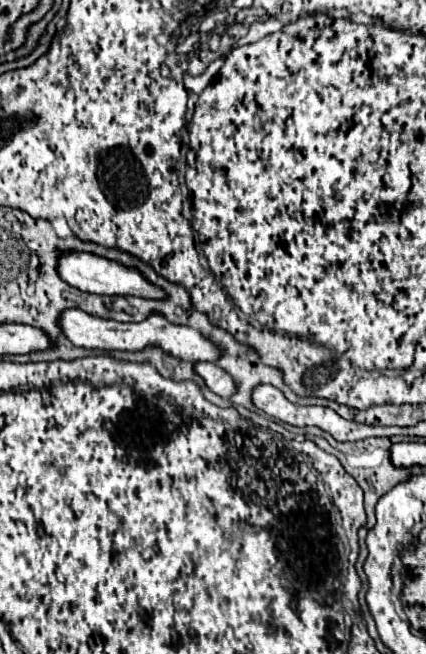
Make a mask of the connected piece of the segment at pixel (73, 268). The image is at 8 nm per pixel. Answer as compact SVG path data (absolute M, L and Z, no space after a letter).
M73 253L73 255L63 255L59 259L59 275L65 279L69 285L97 293L97 295L137 295L137 297L151 297L151 299L163 299L165 293L157 287L153 287L137 269L127 269L115 261L107 261L89 253Z

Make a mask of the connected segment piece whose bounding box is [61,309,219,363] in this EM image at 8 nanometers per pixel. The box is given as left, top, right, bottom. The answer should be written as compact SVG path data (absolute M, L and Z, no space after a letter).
M69 309L61 315L61 327L65 337L85 349L101 349L101 351L143 351L145 347L159 347L163 353L169 353L183 361L217 361L219 349L209 339L205 339L197 329L185 325L173 325L161 315L151 315L141 323L119 323L111 319L93 317L81 309Z

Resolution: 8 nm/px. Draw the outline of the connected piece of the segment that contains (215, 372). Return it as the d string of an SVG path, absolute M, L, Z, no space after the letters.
M195 363L193 371L205 381L205 385L213 393L217 393L217 395L221 395L225 399L229 395L233 395L233 391L235 391L233 379L225 371L221 371L221 367L217 367L215 363Z

